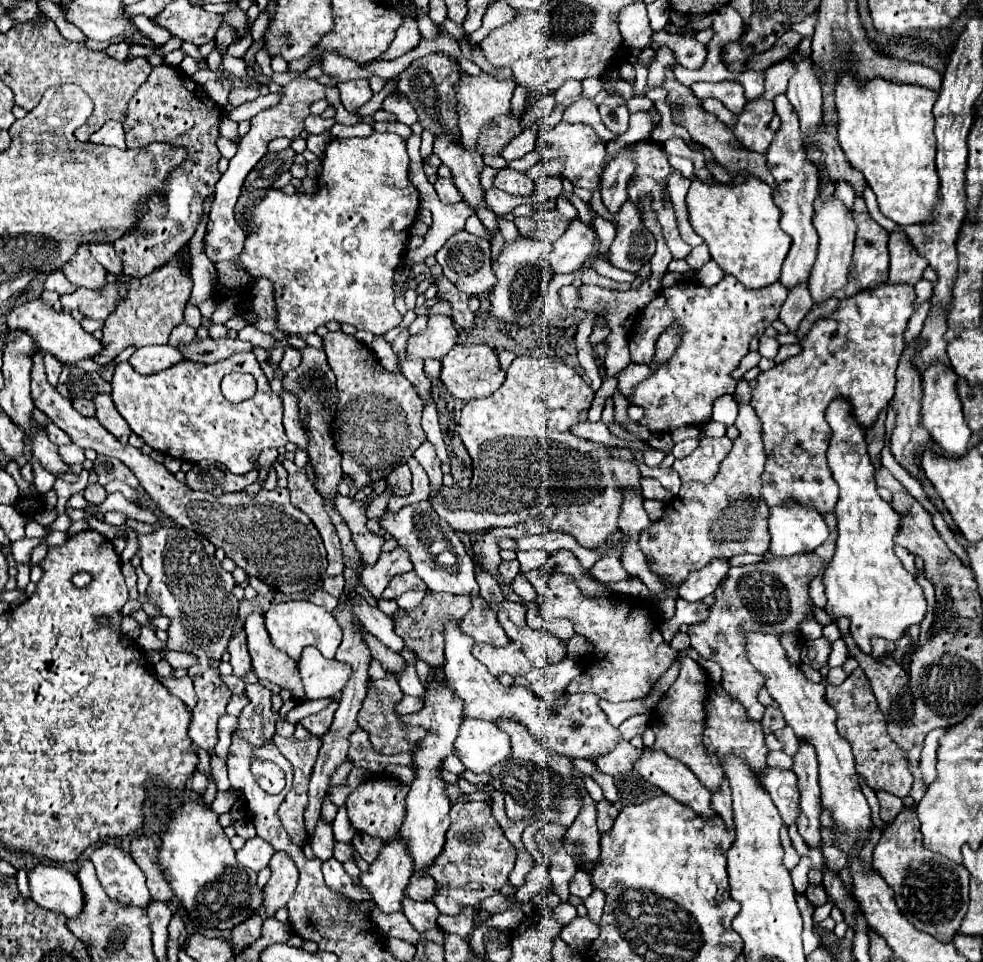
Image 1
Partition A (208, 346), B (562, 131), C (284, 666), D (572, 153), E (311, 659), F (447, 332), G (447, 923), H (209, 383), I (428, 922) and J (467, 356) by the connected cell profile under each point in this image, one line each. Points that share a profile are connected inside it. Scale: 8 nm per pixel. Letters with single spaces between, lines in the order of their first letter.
A
B D
C
E
F
G
H
I
J

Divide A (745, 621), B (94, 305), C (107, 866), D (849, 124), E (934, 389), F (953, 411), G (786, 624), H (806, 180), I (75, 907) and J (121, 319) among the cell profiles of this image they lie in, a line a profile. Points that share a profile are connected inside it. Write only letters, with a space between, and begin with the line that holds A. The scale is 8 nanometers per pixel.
A G
B
C
D
E F
H
I
J

